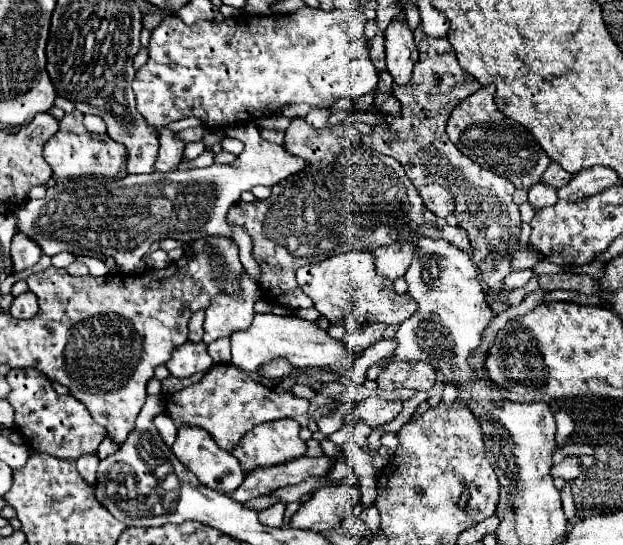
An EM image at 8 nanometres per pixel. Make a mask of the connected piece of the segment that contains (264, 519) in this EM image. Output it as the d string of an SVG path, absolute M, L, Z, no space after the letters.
M275 504L275 506L259 512L259 521L269 527L282 527L283 512L285 512L285 504Z

